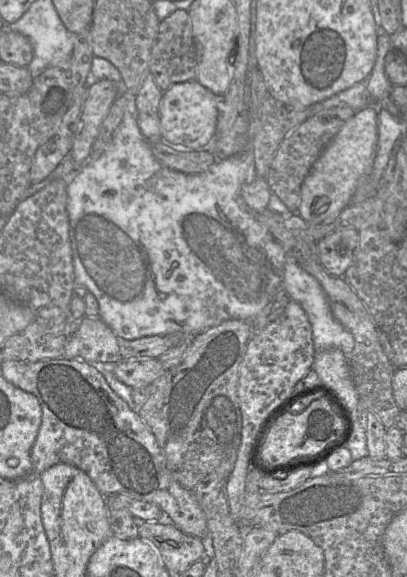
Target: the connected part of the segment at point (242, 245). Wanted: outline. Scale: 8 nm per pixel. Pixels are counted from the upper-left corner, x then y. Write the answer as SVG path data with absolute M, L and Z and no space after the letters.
M127 98L122 122L115 132L110 146L99 158L89 160L86 165L79 168L67 185L69 238L76 284L83 285L95 296L99 305L98 317L117 336L127 340L174 333L182 333L192 337L229 319L249 320L256 316L276 294L284 291L282 281L287 260L285 247L274 238L265 225L243 211L238 204L243 186L256 178L251 142L242 152L217 160L203 173L185 174L163 166L155 158L151 144L141 134L137 123L137 115L134 98Z

